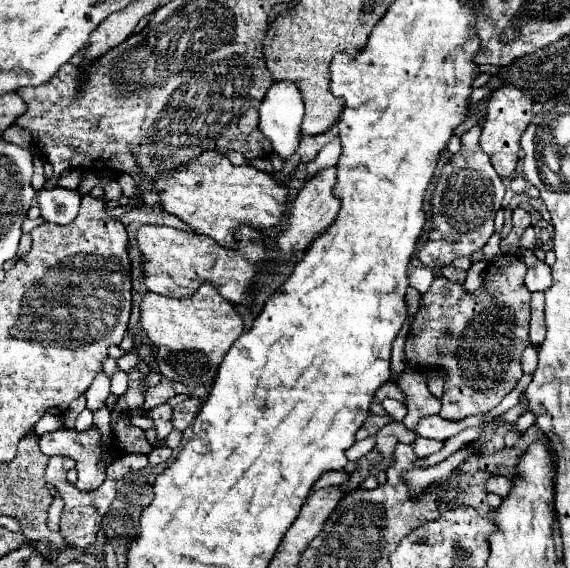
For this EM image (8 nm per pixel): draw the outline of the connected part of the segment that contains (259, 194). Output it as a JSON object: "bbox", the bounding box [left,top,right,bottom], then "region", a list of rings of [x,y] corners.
{"bbox":[154,152,288,248],"region":[[[202,152],[194,162],[190,162],[172,174],[156,174],[154,190],[160,196],[160,206],[164,212],[180,218],[196,234],[210,236],[212,240],[216,240],[218,244],[222,244],[226,248],[236,248],[234,232],[240,226],[252,226],[256,230],[266,230],[266,228],[278,226],[280,218],[286,210],[286,202],[288,202],[288,188],[278,184],[272,174],[266,174],[252,166],[234,166],[220,152]]]}

